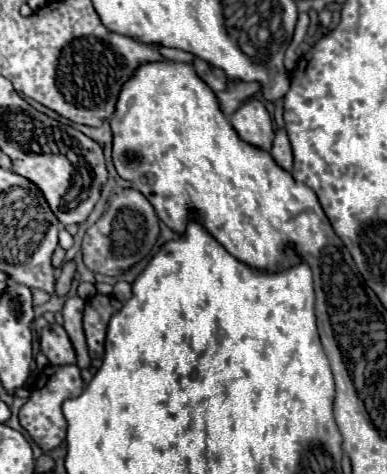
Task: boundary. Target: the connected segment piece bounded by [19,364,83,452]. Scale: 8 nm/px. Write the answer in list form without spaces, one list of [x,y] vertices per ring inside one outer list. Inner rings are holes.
[[[67,364],[67,366],[47,366],[39,380],[37,386],[29,398],[29,402],[21,408],[19,412],[19,422],[21,426],[29,432],[29,436],[35,440],[37,446],[41,446],[43,452],[49,452],[53,448],[57,448],[67,434],[67,422],[63,418],[61,412],[61,404],[69,398],[77,398],[83,392],[83,380],[79,374],[79,368],[75,364]]]

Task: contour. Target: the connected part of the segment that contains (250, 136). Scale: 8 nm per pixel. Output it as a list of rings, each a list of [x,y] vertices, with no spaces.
[[[251,98],[251,100],[243,102],[231,114],[231,124],[245,142],[265,148],[265,150],[271,148],[271,144],[273,144],[271,116],[261,100]]]

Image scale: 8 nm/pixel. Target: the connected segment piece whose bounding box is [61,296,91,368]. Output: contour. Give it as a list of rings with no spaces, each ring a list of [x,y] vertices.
[[[79,296],[67,298],[65,306],[63,306],[63,318],[65,318],[65,330],[71,338],[71,344],[75,348],[77,354],[77,366],[79,368],[87,368],[91,364],[91,358],[87,354],[87,344],[85,344],[85,336],[83,336],[83,326],[81,326],[81,318],[83,318],[83,306],[85,302]]]

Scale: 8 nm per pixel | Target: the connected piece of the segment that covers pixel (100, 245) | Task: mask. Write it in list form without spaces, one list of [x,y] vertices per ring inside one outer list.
[[[127,188],[121,194],[113,196],[107,212],[85,232],[81,242],[83,262],[91,272],[119,276],[121,272],[125,272],[151,252],[157,236],[159,236],[159,218],[153,206],[141,192]]]

